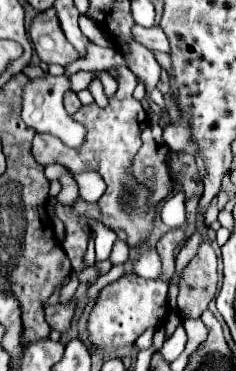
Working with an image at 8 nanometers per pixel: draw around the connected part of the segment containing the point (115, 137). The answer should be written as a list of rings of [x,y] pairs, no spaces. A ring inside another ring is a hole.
[[[114,67],[112,71],[116,73],[118,91],[110,97],[108,105],[106,107],[98,107],[96,103],[82,105],[72,115],[72,119],[76,123],[84,125],[84,129],[86,129],[84,143],[78,149],[72,149],[50,133],[36,133],[34,141],[32,141],[32,155],[40,165],[60,163],[72,175],[86,173],[86,171],[100,173],[104,177],[104,183],[106,183],[106,193],[90,209],[88,209],[88,203],[78,197],[76,203],[72,205],[72,211],[76,211],[76,215],[80,215],[80,217],[82,215],[94,217],[110,229],[126,231],[128,233],[128,245],[136,247],[150,235],[152,221],[154,221],[154,207],[146,209],[148,189],[144,189],[142,185],[138,185],[138,181],[134,177],[130,177],[132,157],[140,149],[140,143],[142,143],[140,135],[142,135],[143,129],[148,126],[149,120],[147,114],[144,113],[144,109],[142,109],[142,105],[140,105],[140,101],[136,101],[132,97],[132,91],[136,87],[134,73],[126,67]]]

